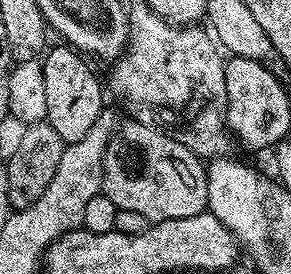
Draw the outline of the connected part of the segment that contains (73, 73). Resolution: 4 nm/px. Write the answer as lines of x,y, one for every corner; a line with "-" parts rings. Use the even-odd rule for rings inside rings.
50,45
40,59
43,93
47,96
45,117
51,128
55,128
55,132
59,132
59,136
68,144
75,140
83,140
83,136
87,136
87,132
91,129
91,124
95,124
95,120
101,115
103,82
102,79
101,82
97,79
96,72
88,66
90,63
72,46
57,45
61,46

